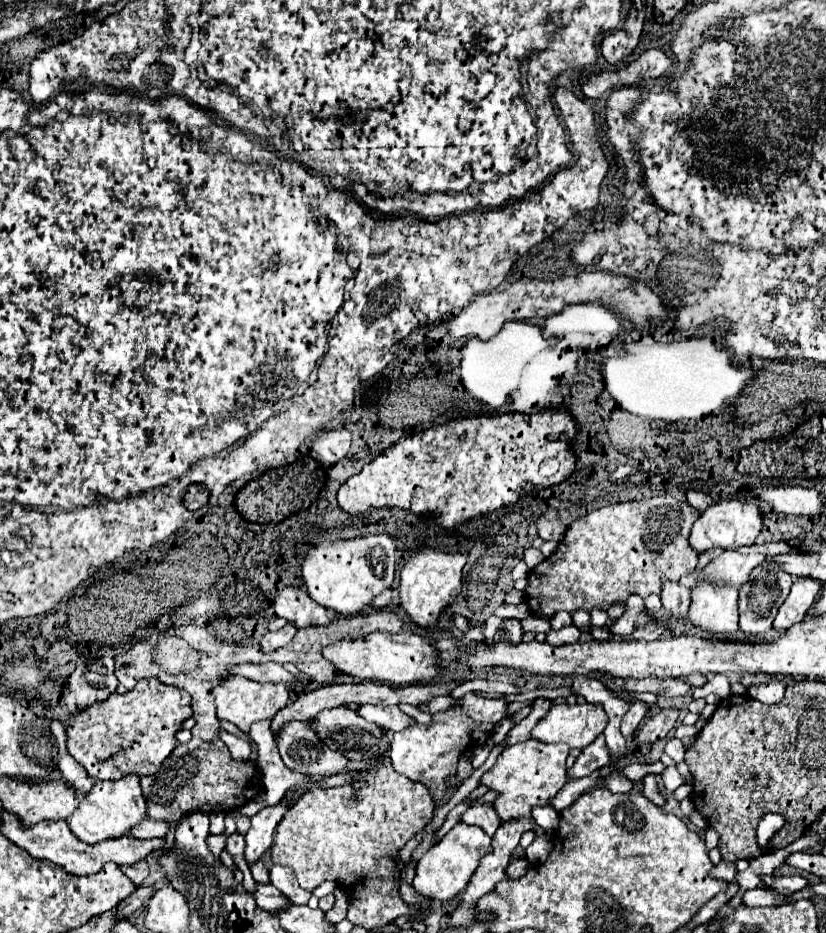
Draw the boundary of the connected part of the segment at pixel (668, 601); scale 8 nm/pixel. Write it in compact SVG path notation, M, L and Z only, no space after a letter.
M665 582L661 592L663 608L667 608L675 618L687 618L689 604L691 604L691 592L679 584L679 582Z

